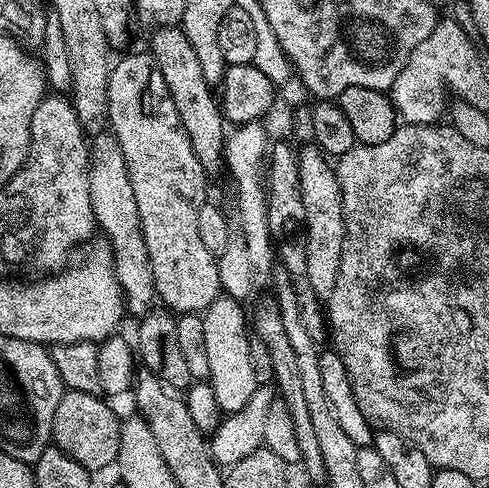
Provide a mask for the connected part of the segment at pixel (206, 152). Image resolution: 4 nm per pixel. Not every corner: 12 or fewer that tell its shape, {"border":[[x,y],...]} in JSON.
{"border":[[180,27],[158,28],[151,55],[191,150],[220,173],[227,121]]}

